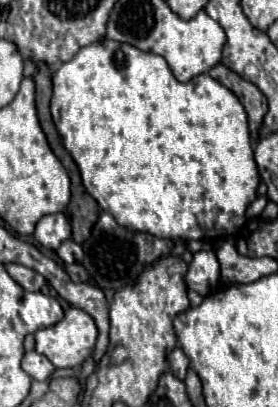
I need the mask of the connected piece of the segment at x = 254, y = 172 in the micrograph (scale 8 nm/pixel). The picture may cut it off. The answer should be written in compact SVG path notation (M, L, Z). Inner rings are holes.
M100 40L94 42L86 48L80 48L78 54L60 66L60 70L52 78L54 82L54 96L52 96L52 118L56 124L56 130L62 138L62 144L66 150L72 154L74 162L80 168L82 182L88 190L90 196L98 200L102 210L112 212L118 224L122 224L128 230L138 230L138 232L148 232L154 236L162 238L172 238L172 240L218 240L234 234L244 222L246 222L246 208L256 200L256 190L260 184L260 174L258 166L254 162L254 152L252 152L252 142L250 142L250 130L248 130L248 118L246 110L242 108L240 100L230 92L224 84L218 80L210 78L208 74L198 74L190 82L178 82L166 60L162 56L156 56L152 52L142 52L130 44L120 44L114 40Z

